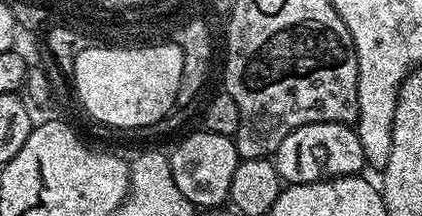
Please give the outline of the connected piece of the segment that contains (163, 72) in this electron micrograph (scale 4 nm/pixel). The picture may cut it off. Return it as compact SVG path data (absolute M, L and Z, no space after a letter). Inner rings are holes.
M165 46L165 50L88 50L82 52L75 72L77 80L72 89L95 121L121 130L137 130L140 126L155 125L170 113L169 98L173 98L173 90L177 90L177 74L182 74L181 54L177 54L173 46Z

